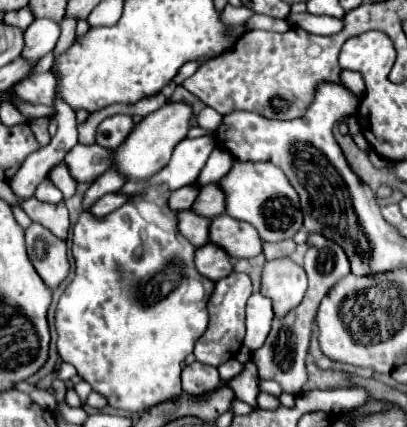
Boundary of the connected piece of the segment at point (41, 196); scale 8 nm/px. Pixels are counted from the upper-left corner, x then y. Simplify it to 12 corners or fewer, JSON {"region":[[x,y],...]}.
{"region":[[50,179],[36,189],[36,197],[44,203],[62,201],[61,191]]}

